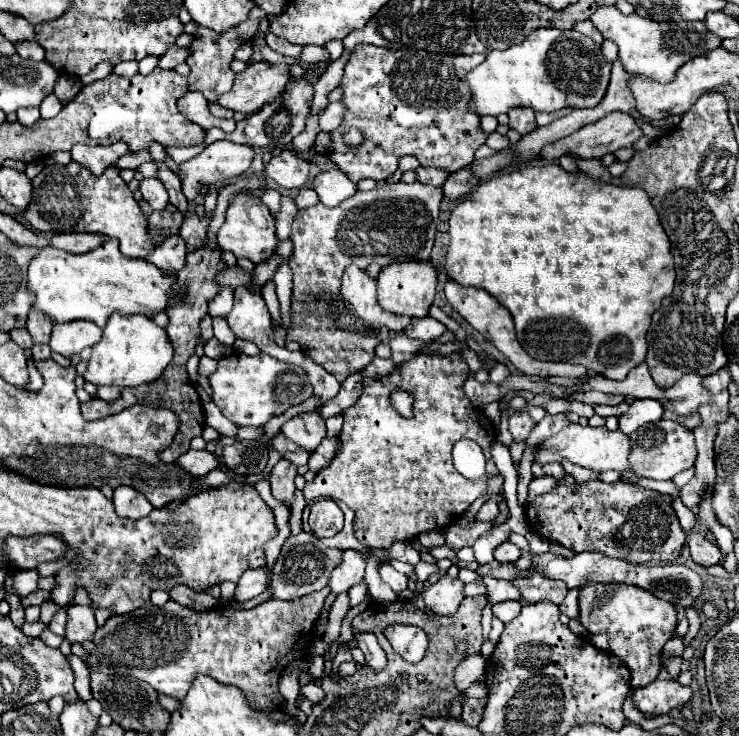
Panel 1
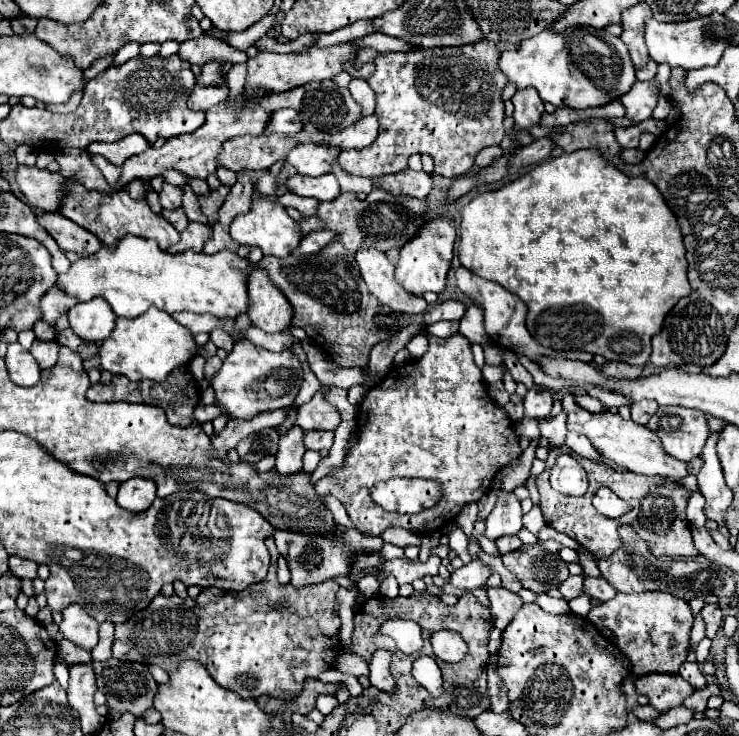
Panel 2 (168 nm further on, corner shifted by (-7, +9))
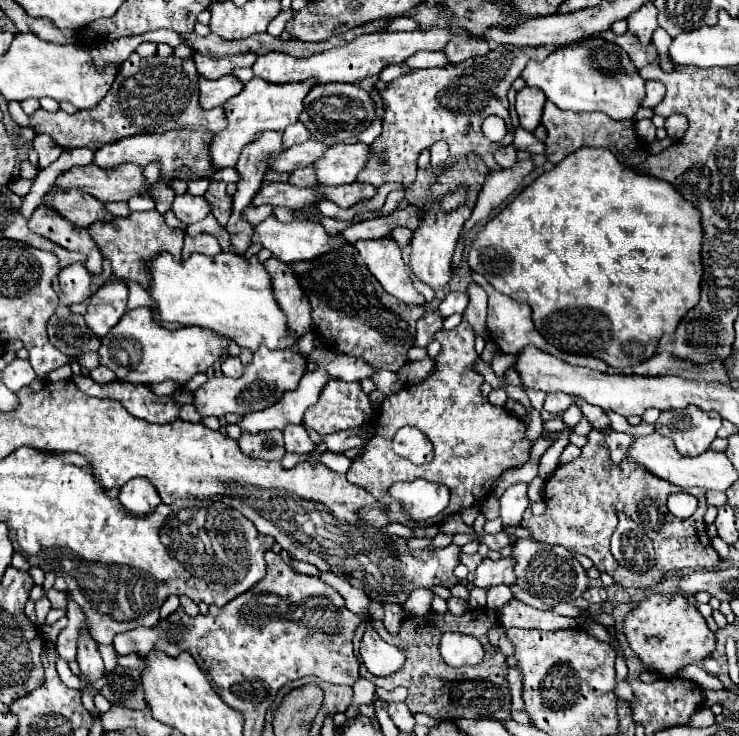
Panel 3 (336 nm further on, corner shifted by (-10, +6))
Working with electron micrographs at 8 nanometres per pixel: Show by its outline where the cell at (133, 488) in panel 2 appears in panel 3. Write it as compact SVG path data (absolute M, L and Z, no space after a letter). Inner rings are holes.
M134 478L134 480L126 482L126 486L120 488L118 498L128 512L138 514L138 516L152 512L160 504L158 490L146 478Z

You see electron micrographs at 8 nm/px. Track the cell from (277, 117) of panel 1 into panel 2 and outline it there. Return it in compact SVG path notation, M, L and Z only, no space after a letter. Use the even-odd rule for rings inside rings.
M279 109L273 113L265 133L283 133L283 135L297 135L303 129L299 115L291 109Z

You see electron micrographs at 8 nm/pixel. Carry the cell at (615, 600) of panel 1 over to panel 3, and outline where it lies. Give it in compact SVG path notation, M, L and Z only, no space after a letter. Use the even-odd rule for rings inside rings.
M652 594L652 596L644 598L624 618L624 636L630 644L630 648L640 658L640 662L644 664L644 668L656 672L658 676L676 676L684 666L702 662L714 650L714 644L716 644L716 636L706 626L706 620L698 612L698 608L682 594Z

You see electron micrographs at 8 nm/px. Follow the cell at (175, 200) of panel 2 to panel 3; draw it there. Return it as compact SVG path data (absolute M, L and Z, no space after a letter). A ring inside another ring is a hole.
M186 192L186 194L174 196L172 212L184 226L188 226L188 224L200 222L210 212L210 204L202 196L192 196Z

